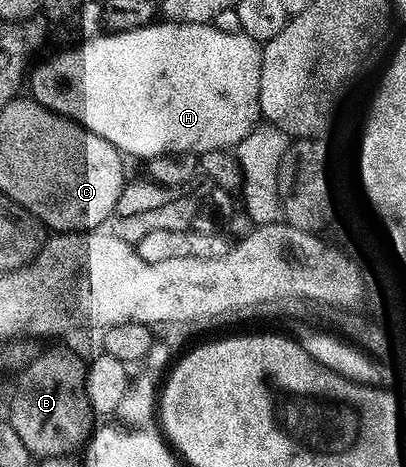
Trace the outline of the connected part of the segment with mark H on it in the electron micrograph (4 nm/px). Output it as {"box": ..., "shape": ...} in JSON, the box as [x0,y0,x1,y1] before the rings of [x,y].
{"box":[28,20,262,160],"shape":[[[154,20],[149,26],[132,28],[128,32],[101,32],[93,38],[79,41],[75,50],[66,50],[63,54],[54,54],[46,58],[38,67],[35,65],[28,74],[28,86],[30,82],[29,97],[35,98],[41,106],[54,110],[64,118],[73,118],[81,124],[85,130],[96,132],[104,140],[108,140],[123,155],[149,160],[158,158],[161,154],[192,154],[200,156],[204,152],[213,150],[230,150],[237,147],[248,132],[260,122],[260,64],[262,63],[262,46],[256,40],[252,40],[247,34],[233,34],[232,32],[220,32],[220,28],[214,25],[184,24],[183,22],[167,22]]]}

